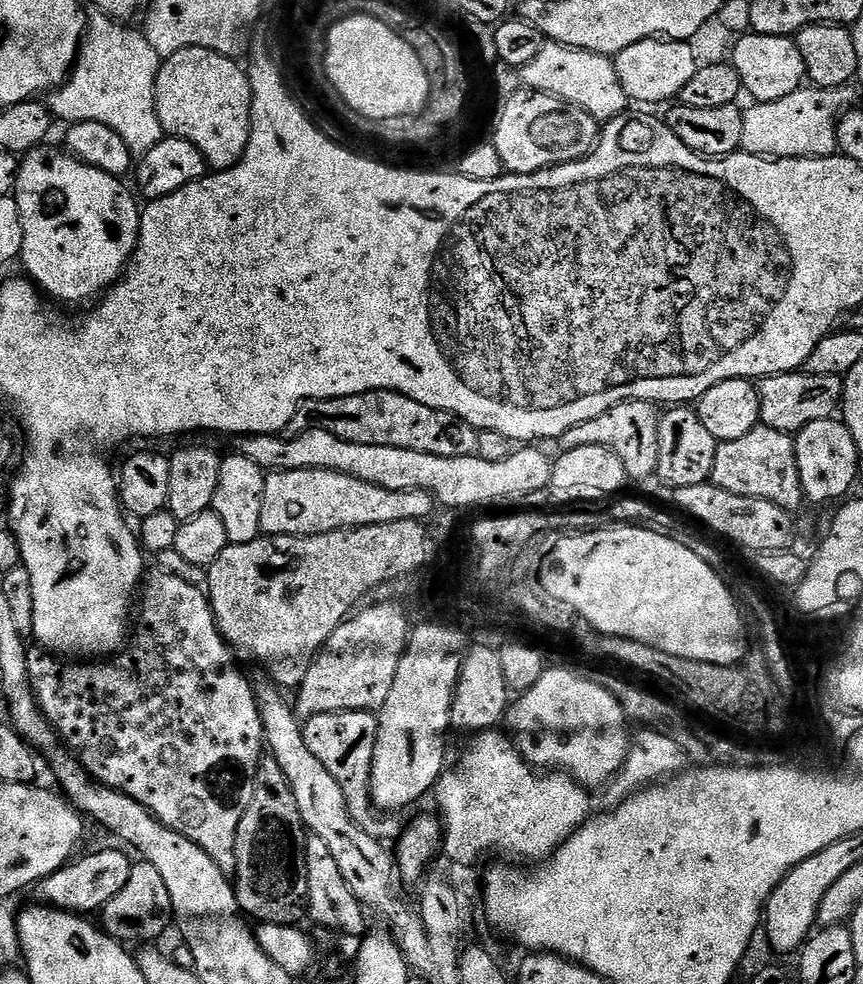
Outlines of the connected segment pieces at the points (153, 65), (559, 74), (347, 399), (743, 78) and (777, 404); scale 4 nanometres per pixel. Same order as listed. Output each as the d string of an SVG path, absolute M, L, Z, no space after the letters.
M103 14L88 16L86 31L80 42L80 50L75 65L68 77L59 88L47 93L46 107L57 121L68 120L69 125L82 122L102 122L110 126L118 134L122 134L122 142L133 154L150 151L165 135L163 126L156 113L156 79L160 73L162 58L150 46L143 31L136 32L127 23L113 20Z
M545 43L544 49L527 64L519 69L518 76L529 92L545 92L547 96L557 96L565 104L589 112L598 122L613 120L629 107L630 101L626 90L618 82L616 65L613 57L597 52L587 52L577 48L568 48L564 44Z
M363 392L353 396L339 396L333 400L308 400L296 411L296 418L290 425L293 433L303 432L306 428L330 430L330 434L338 434L338 438L346 438L346 442L358 442L366 446L398 446L402 450L422 450L426 454L439 456L470 456L476 451L477 428L470 426L453 412L434 410L430 406L422 406L422 402L414 402L414 398L406 398L400 392Z
M750 32L741 35L731 52L730 62L738 70L741 87L757 103L778 101L803 87L807 79L805 62L795 39L778 35L758 35Z
M803 370L765 376L759 381L760 424L779 432L795 434L810 422L831 420L844 399L844 381L839 376L815 376Z

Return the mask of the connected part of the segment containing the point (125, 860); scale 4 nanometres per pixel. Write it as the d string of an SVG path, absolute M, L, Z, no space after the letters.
M104 848L101 852L92 852L89 856L81 855L73 859L43 880L42 889L44 888L44 896L48 899L45 901L53 908L63 908L65 912L99 913L106 906L106 902L114 898L114 894L122 894L122 886L126 886L130 879L134 860L127 856L127 851L124 852L119 852L116 848Z

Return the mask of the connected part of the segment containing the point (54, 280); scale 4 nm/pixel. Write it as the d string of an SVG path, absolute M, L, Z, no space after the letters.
M41 146L33 148L19 161L18 171L16 173L16 187L14 189L14 199L18 210L20 211L20 221L22 222L22 246L18 257L19 263L24 263L27 279L31 280L45 297L51 298L53 301L61 300L64 304L80 304L83 300L99 297L108 291L117 280L124 274L125 268L128 267L132 255L136 253L136 243L140 237L140 213L141 205L136 205L137 197L127 192L123 188L121 181L117 177L106 174L97 168L91 168L89 164L85 164L82 160L77 160L75 156L67 151L59 152L56 148L48 148L49 146Z

